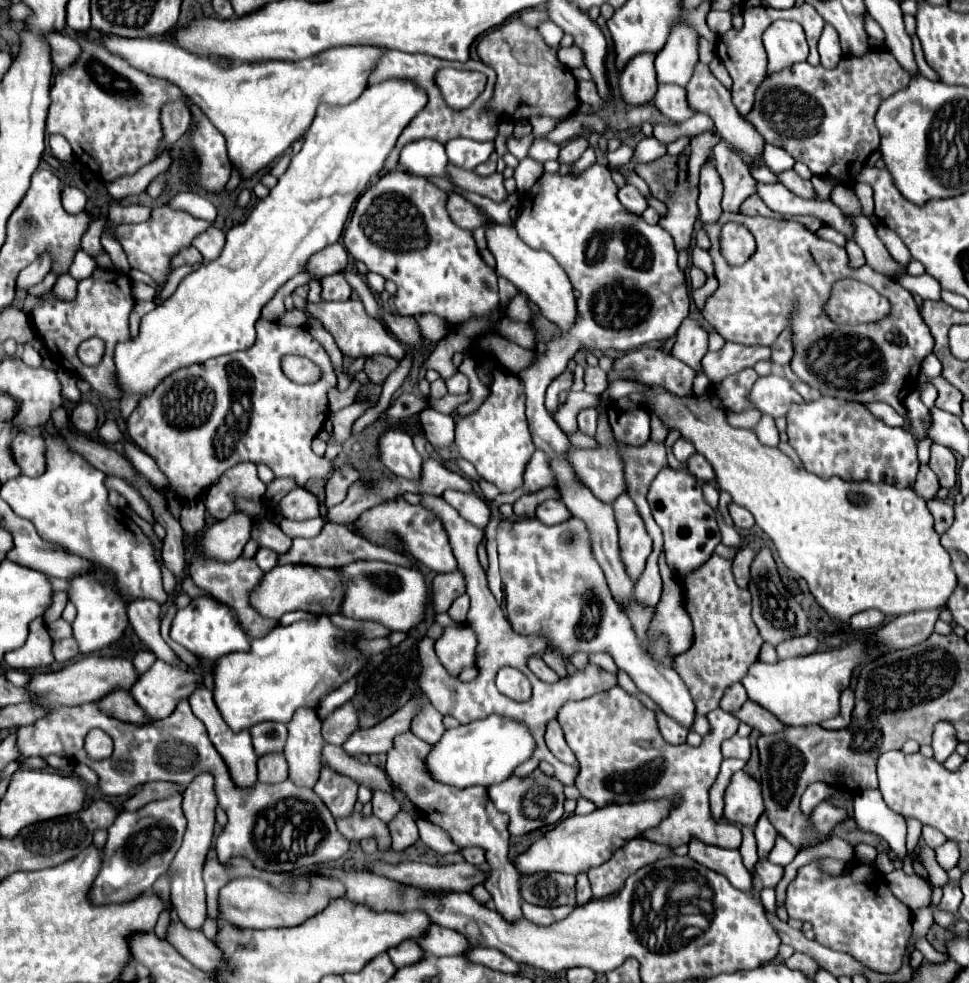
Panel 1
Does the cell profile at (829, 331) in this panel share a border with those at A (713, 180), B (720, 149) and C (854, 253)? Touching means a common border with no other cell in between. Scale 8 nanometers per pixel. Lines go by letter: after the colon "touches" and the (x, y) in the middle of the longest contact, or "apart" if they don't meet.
A: touches (715, 222)
B: touches (730, 212)
C: touches (848, 261)

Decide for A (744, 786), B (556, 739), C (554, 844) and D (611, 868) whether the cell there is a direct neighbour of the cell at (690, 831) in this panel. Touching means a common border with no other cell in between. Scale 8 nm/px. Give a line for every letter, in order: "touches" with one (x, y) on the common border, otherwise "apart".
A: touches (733, 823)
B: touches (567, 742)
C: touches (642, 801)
D: touches (656, 841)

